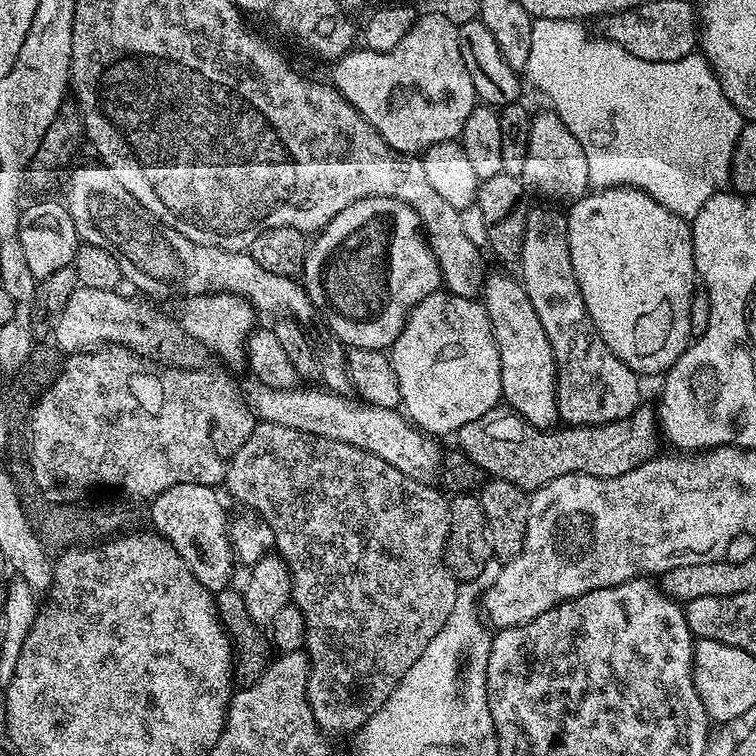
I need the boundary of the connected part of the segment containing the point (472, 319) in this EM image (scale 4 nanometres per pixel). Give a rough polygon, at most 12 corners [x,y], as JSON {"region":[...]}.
{"region":[[447,290],[390,345],[416,428],[455,434],[501,403],[483,303]]}

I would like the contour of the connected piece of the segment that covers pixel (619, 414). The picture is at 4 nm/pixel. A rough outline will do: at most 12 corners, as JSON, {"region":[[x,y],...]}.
{"region":[[563,215],[523,221],[518,279],[568,426],[625,420],[641,377],[582,302]]}

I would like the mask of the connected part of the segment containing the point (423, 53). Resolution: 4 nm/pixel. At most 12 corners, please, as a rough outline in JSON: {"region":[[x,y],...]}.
{"region":[[439,10],[389,52],[349,51],[338,89],[394,150],[455,141],[478,105]]}

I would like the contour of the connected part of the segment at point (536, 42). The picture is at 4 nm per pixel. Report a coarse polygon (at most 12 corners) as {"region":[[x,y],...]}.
{"region":[[533,19],[526,80],[593,189],[691,218],[745,117],[703,55]]}

